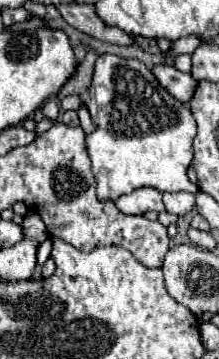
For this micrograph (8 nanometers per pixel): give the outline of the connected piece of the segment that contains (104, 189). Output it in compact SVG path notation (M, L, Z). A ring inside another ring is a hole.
M103 53L103 55L99 55L97 61L95 61L93 87L97 87L97 85L107 87L107 91L111 93L109 105L97 105L97 101L93 101L93 97L91 97L91 101L87 103L87 109L89 109L91 119L93 119L93 123L95 123L95 131L85 137L85 145L87 145L87 153L89 153L89 157L91 157L91 163L93 163L93 175L95 175L95 179L97 179L97 197L99 197L99 201L115 201L115 199L119 199L121 195L131 193L131 191L135 191L135 189L139 189L139 187L155 187L155 189L159 189L159 191L189 191L189 193L197 193L199 187L187 179L187 167L191 165L191 159L193 159L193 139L195 139L195 133L197 133L197 123L195 123L195 119L193 119L191 111L189 111L189 105L179 103L175 97L171 97L171 95L159 85L159 81L155 79L155 75L153 75L141 61L137 61L137 59L125 59L125 57L111 55L111 53Z

